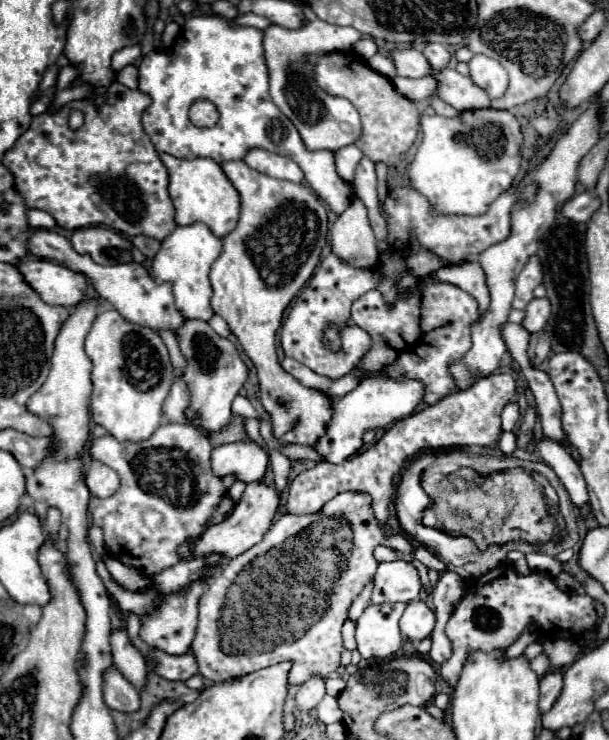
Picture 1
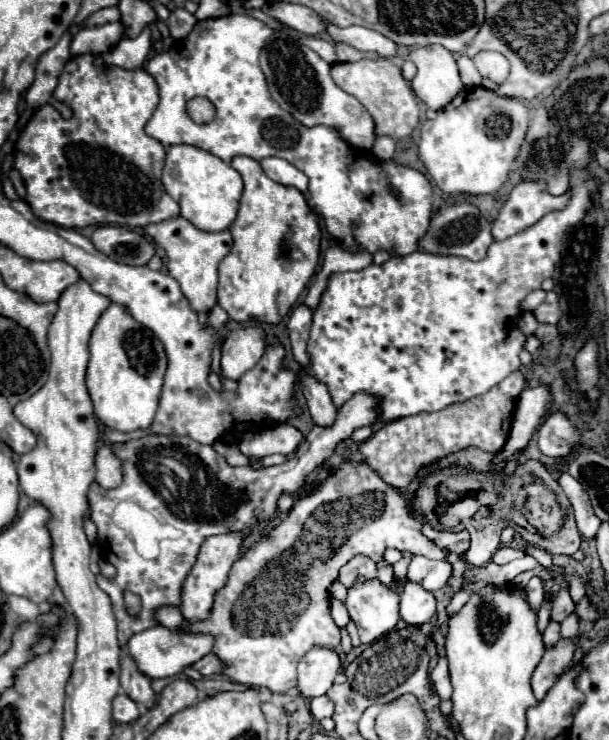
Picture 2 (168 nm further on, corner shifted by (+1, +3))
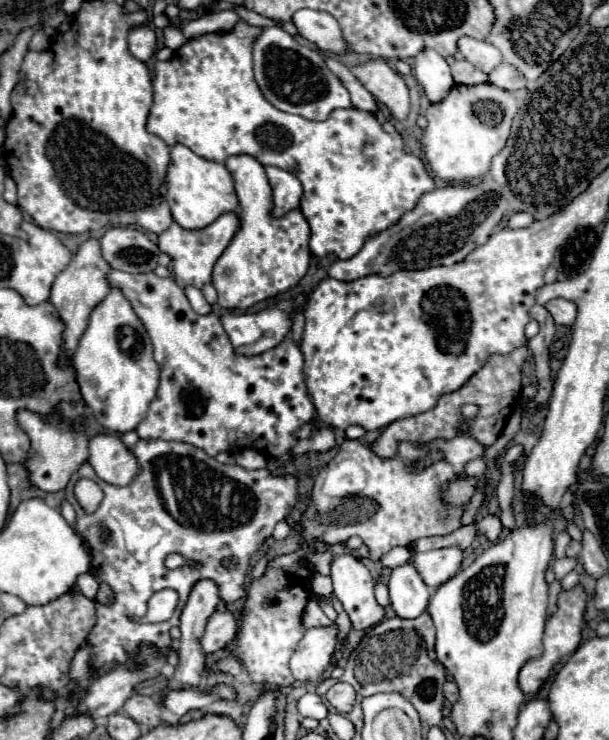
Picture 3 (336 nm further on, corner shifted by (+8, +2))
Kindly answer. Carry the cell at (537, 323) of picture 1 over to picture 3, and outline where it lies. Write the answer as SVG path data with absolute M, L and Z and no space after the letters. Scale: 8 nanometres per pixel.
M551 299L549 303L545 303L547 311L551 313L553 321L557 325L565 325L565 327L571 327L575 323L575 317L577 317L577 307L575 303L567 301L567 299Z

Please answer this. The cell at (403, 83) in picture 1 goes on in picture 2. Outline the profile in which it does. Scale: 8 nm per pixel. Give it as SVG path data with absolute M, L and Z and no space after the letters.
M444 46L414 48L410 50L408 60L418 66L412 90L430 110L440 110L454 98L454 94L458 94L458 90L464 88L456 60Z

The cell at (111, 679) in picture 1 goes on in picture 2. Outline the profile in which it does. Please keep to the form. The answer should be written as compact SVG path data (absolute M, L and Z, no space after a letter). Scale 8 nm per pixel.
M118 694L114 698L114 702L112 702L112 718L118 724L136 722L140 718L140 710L138 710L138 706L126 694Z

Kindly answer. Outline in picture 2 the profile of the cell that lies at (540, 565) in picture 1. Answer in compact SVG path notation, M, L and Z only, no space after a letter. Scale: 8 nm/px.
M504 545L496 551L492 558L492 561L496 564L502 565L516 558L522 558L522 556L524 556L524 552L522 552L522 550Z

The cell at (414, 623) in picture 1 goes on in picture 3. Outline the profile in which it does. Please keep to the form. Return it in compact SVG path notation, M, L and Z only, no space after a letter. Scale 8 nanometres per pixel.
M411 563L391 571L391 607L403 619L415 619L427 611L429 587Z

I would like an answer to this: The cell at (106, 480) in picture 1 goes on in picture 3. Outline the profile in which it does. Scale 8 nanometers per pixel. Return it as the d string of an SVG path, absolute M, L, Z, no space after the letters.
M101 433L89 441L89 463L97 477L111 485L129 485L137 475L137 459L121 443L119 435Z

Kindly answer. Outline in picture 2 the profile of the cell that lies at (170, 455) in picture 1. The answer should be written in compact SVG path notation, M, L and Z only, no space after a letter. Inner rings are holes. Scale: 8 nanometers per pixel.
M356 394L350 402L346 402L338 410L338 416L336 416L336 422L334 422L332 428L322 428L322 426L312 428L312 432L304 438L302 446L298 446L294 458L290 458L284 464L258 468L258 470L252 468L252 466L238 466L238 468L230 466L220 454L216 454L216 450L212 446L200 444L200 442L196 442L188 436L176 436L176 434L156 436L156 434L150 434L150 436L140 438L140 440L132 440L132 442L126 442L126 444L116 444L116 454L124 462L126 476L124 476L122 484L118 488L112 488L112 490L104 490L98 484L92 484L90 492L88 492L88 504L90 504L90 520L98 528L100 556L106 562L110 562L118 572L114 580L98 578L98 586L112 600L114 616L118 620L120 646L126 646L128 640L134 634L158 626L154 614L162 606L180 608L180 596L182 596L184 580L186 580L188 572L192 570L192 566L196 562L196 556L198 556L198 550L200 550L202 542L208 536L240 532L246 538L262 522L272 520L278 514L278 498L282 494L290 494L290 496L302 494L308 474L312 474L328 456L332 456L338 442L350 438L350 434L360 426L372 426L376 422L376 416L378 416L376 398L370 398L370 394ZM124 502L136 504L140 510L144 510L142 526L122 526L120 522L116 522L114 510L116 510L116 506L120 506ZM126 590L134 592L142 598L142 612L140 612L138 618L130 618L126 614L124 598L122 598L122 594Z

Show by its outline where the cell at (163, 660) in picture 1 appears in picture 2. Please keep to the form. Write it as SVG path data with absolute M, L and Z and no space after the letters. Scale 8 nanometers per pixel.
M208 654L206 658L202 658L202 662L196 662L194 668L202 676L212 676L212 674L222 674L224 672L224 664L216 654Z

